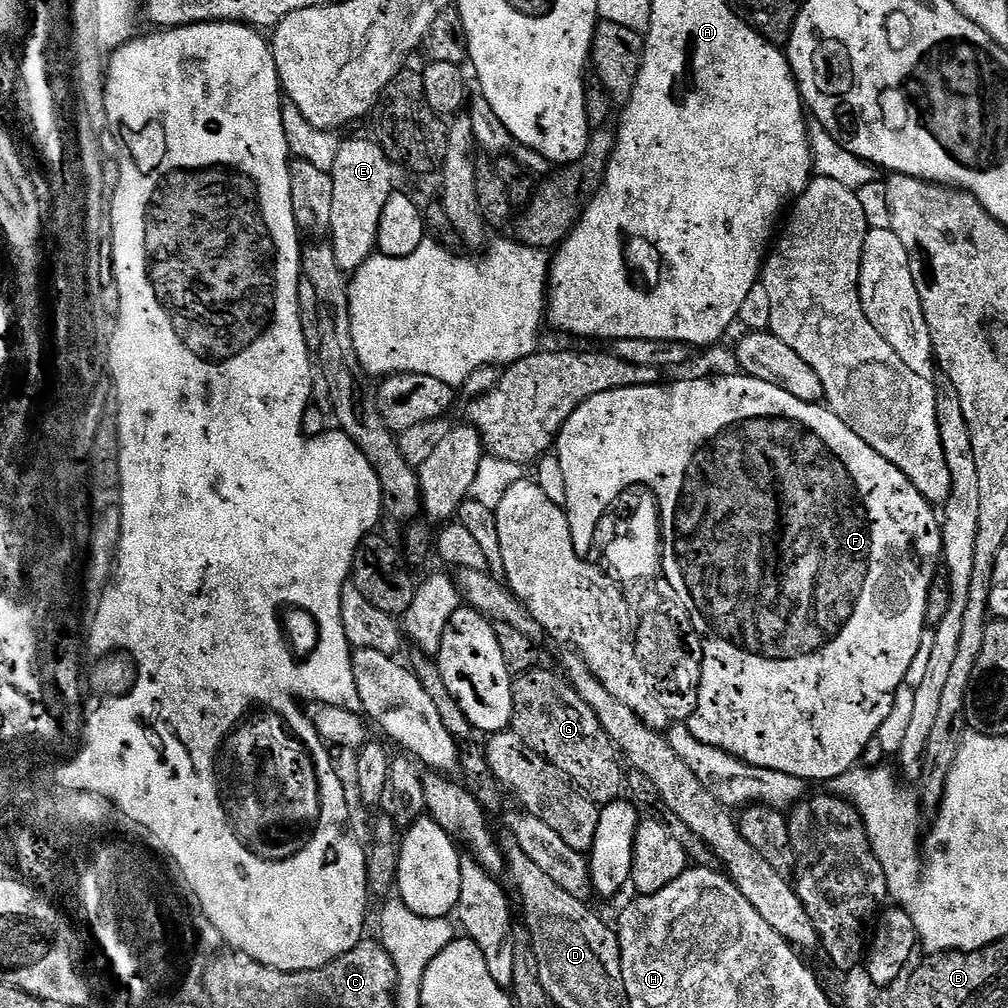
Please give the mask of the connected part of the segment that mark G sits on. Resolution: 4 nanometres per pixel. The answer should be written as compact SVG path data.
M537 666L531 672L515 677L510 728L531 750L568 775L572 783L596 804L603 806L621 799L626 788L626 768L622 757L606 730L602 730L594 710L582 702L563 675L556 673L555 676L544 666Z

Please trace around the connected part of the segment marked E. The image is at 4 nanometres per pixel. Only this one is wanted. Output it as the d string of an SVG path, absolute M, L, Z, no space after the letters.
M345 139L341 143L331 170L334 182L334 211L330 214L330 243L334 258L338 258L340 271L345 274L356 272L377 251L378 222L394 191L392 171L392 161L380 149L375 139Z

